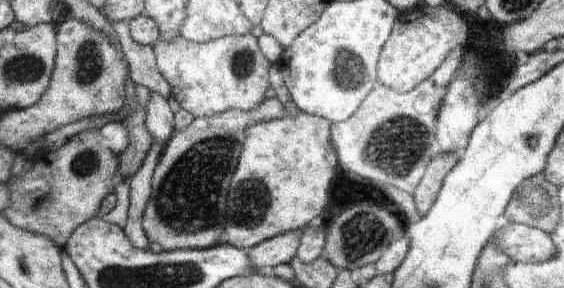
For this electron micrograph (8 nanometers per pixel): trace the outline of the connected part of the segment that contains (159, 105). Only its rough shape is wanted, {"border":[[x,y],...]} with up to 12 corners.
{"border":[[151,92],[144,118],[153,142],[174,131],[167,99]]}

